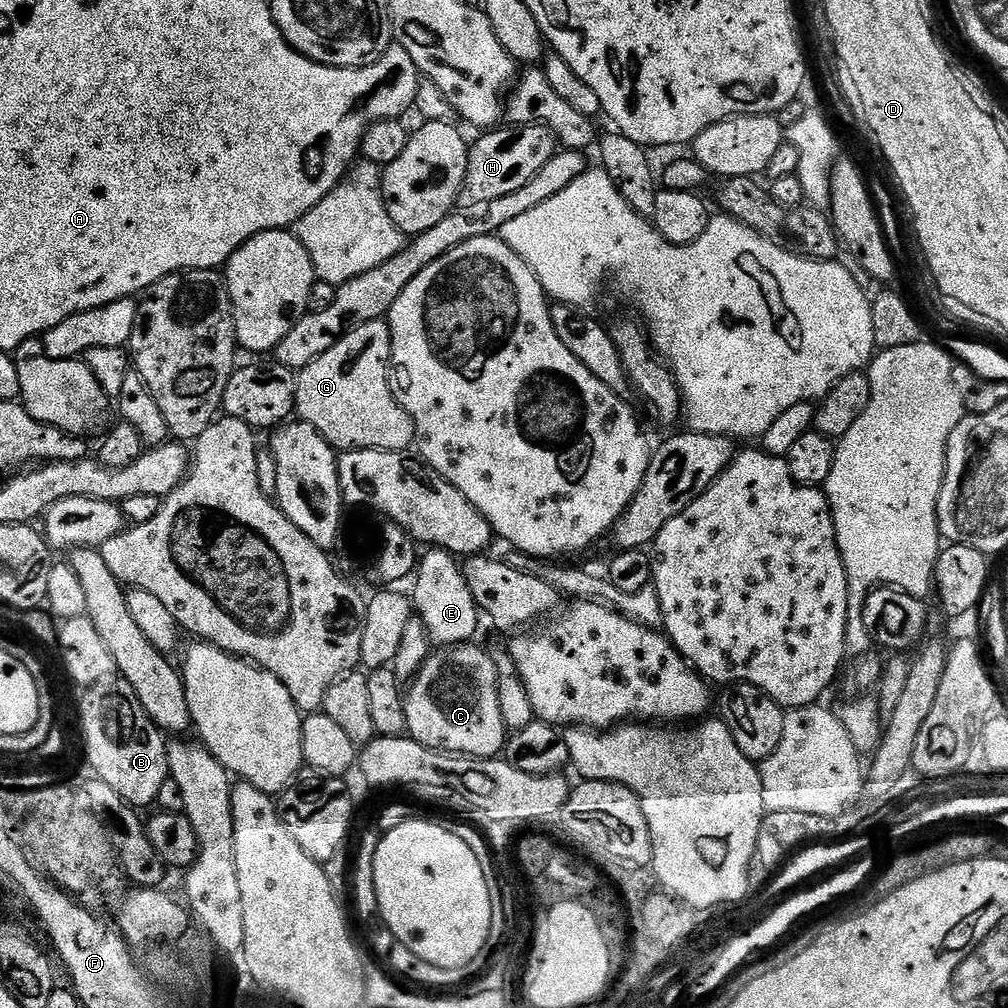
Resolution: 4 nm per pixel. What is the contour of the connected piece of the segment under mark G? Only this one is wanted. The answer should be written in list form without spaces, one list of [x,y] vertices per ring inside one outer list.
[[[387,319],[357,324],[339,337],[336,344],[326,350],[326,354],[299,369],[296,378],[295,415],[314,426],[314,430],[318,430],[318,434],[326,437],[328,443],[337,450],[373,448],[387,452],[408,452],[416,444],[416,427],[410,414],[406,414],[406,410],[392,393],[391,362],[392,335]]]

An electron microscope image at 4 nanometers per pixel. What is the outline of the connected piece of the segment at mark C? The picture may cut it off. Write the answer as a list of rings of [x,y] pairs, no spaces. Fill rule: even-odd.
[[[469,642],[467,644],[444,646],[439,650],[433,651],[428,659],[425,660],[423,666],[420,667],[420,672],[416,675],[415,680],[407,685],[404,705],[406,706],[406,722],[408,723],[406,729],[407,735],[411,736],[413,740],[417,740],[422,746],[434,748],[437,752],[458,752],[461,756],[487,756],[489,758],[496,758],[503,753],[506,743],[506,727],[503,722],[502,707],[499,705],[498,674],[496,673],[494,662],[491,661],[487,647],[481,646],[479,648],[476,642]]]

